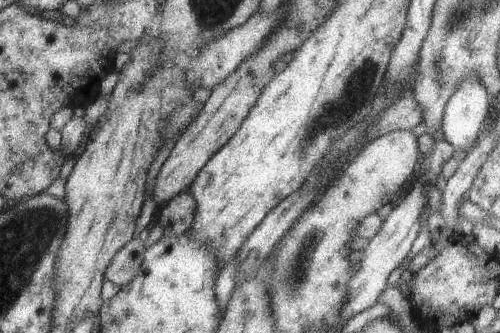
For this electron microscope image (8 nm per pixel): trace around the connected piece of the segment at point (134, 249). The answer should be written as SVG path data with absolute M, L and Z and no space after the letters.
M140 237L127 242L107 266L105 280L110 280L118 286L130 284L141 271L141 264L147 249L144 243Z

